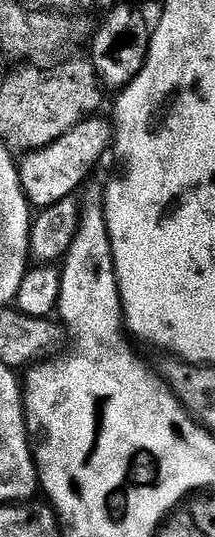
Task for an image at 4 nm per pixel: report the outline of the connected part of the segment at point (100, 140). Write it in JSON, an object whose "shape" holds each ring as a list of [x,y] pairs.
{"shape":[[[87,116],[81,122],[77,122],[71,130],[64,136],[60,136],[56,141],[42,146],[39,150],[31,150],[25,155],[26,158],[19,168],[18,174],[16,170],[16,182],[22,185],[22,194],[28,201],[34,205],[34,208],[45,208],[47,206],[55,206],[64,198],[69,198],[75,192],[74,185],[97,164],[102,158],[102,153],[108,150],[110,142],[110,130],[102,124],[101,120],[94,118],[98,116]]]}

